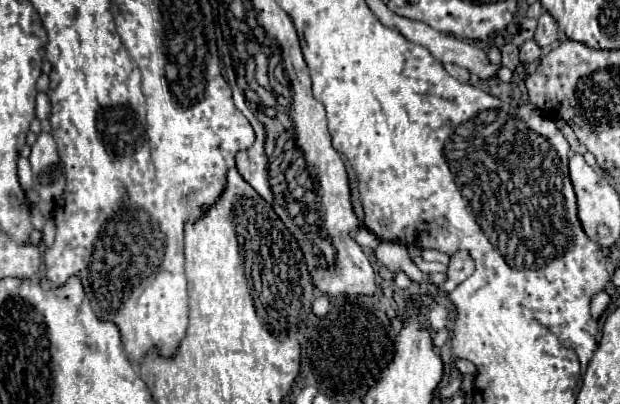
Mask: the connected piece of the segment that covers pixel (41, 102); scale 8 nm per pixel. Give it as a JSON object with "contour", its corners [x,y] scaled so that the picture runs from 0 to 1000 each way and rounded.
{"contour":[[[61,230],[58,240],[58,290],[61,295],[74,295],[81,285],[81,250],[74,230]]]}

